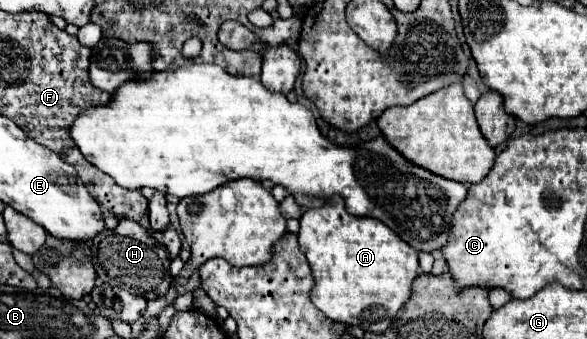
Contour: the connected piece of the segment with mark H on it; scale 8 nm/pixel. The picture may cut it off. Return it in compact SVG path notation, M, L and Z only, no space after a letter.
M121 219L117 229L107 229L103 231L103 235L99 233L91 241L91 253L97 277L105 283L125 287L145 299L163 297L171 287L173 277L169 275L169 253L153 239L153 235L145 227L141 227L133 219Z

